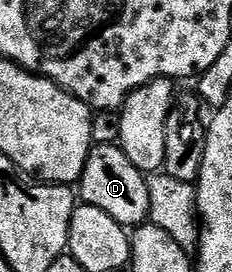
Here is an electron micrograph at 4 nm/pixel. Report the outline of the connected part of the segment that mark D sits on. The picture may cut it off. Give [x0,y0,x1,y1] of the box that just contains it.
[77,143,151,229]

